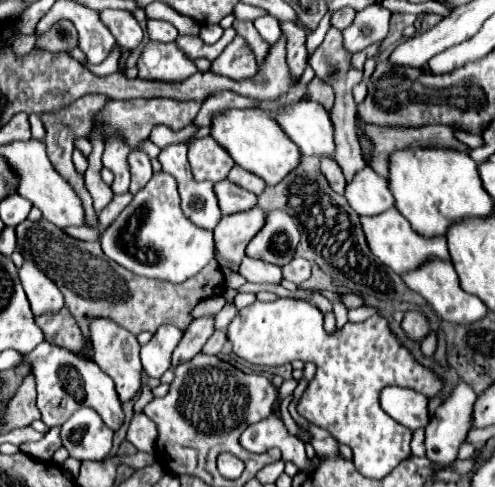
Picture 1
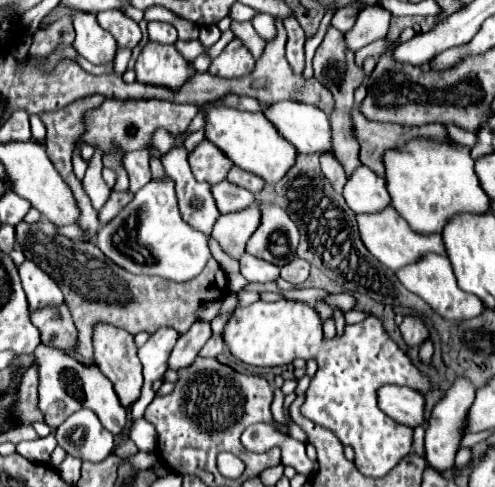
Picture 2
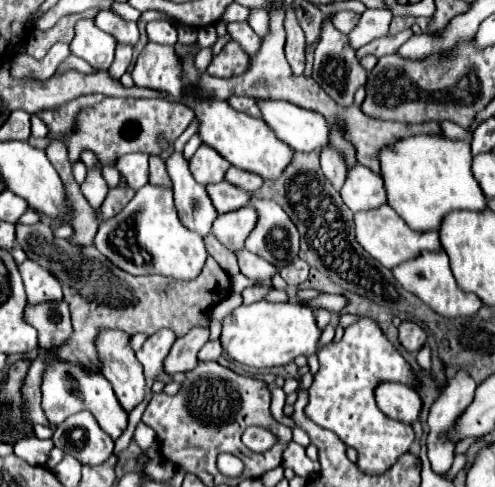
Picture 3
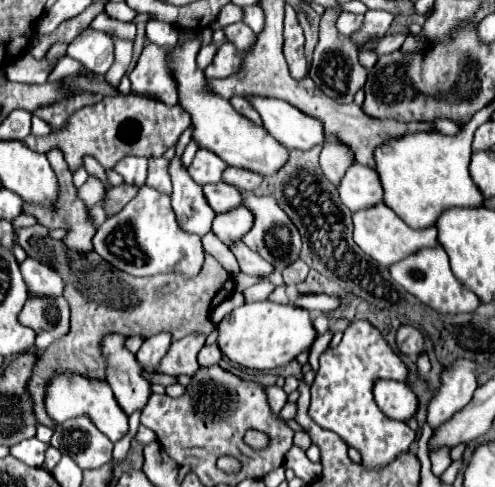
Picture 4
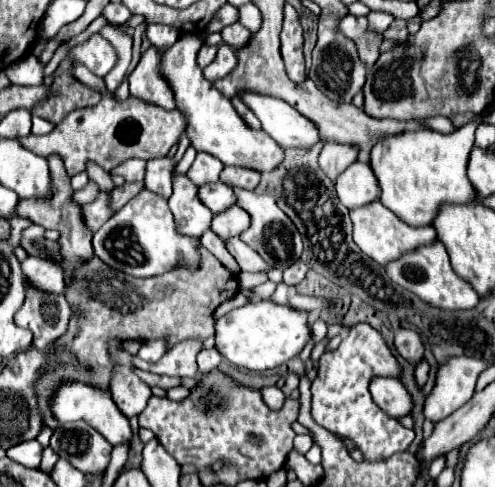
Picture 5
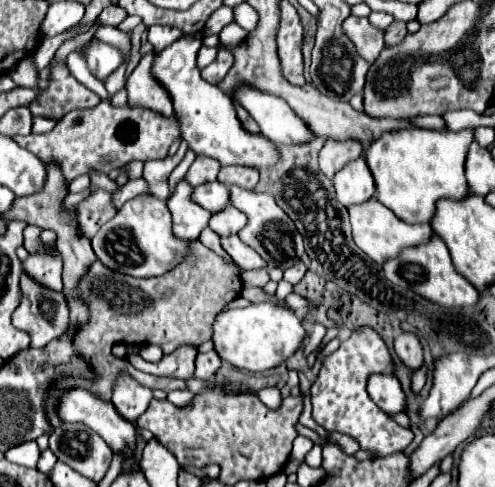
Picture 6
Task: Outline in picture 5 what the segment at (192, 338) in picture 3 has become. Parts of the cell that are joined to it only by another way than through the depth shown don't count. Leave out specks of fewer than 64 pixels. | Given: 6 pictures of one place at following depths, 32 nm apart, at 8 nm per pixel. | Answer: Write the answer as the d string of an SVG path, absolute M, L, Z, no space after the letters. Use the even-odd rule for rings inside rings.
M186 340L184 344L176 344L172 352L166 352L160 362L148 364L140 360L138 356L132 356L132 364L140 370L152 372L152 374L166 374L166 376L178 376L178 378L194 378L196 376L196 354L202 350L202 344L196 344L196 340Z

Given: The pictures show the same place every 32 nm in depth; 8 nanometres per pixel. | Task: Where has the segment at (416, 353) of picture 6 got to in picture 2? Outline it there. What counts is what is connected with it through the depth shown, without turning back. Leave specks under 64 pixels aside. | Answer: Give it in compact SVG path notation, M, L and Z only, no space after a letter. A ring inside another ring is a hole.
M406 316L402 320L402 324L400 324L400 332L402 332L402 340L410 348L416 348L424 340L428 340L428 328L426 328L426 324L420 318L416 318L416 316Z

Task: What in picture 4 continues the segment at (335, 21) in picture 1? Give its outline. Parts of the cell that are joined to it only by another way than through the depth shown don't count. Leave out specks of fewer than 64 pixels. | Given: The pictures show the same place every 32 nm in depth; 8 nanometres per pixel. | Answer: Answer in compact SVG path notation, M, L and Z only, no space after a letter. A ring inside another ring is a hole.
M342 12L336 20L336 28L340 34L346 34L346 36L352 36L354 32L358 32L364 24L364 16L356 16L356 14L350 14L350 12Z

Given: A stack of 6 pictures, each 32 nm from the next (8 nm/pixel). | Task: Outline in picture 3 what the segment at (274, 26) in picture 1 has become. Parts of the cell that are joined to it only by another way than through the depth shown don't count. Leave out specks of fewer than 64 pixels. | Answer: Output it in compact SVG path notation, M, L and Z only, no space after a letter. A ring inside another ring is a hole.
M250 8L250 16L246 22L254 28L258 36L264 36L264 32L268 30L268 14L262 8Z

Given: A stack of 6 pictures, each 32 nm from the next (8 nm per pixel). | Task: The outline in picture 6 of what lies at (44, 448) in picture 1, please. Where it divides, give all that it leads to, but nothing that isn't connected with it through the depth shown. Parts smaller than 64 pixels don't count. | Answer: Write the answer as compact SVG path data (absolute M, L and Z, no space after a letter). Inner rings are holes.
M24 442L24 444L16 446L16 448L10 448L4 456L6 456L6 460L10 460L14 464L34 468L38 458L40 458L40 450L38 450L36 442Z

